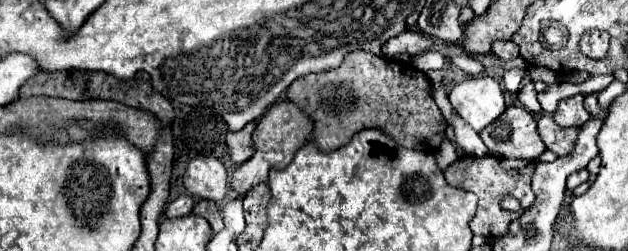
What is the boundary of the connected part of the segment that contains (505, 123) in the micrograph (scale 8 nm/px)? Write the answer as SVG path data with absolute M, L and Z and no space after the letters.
M510 106L506 112L480 132L480 138L498 158L538 158L546 146L542 144L534 116L522 106Z

